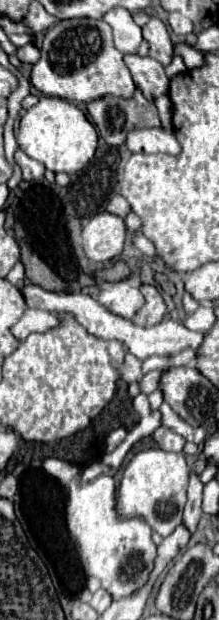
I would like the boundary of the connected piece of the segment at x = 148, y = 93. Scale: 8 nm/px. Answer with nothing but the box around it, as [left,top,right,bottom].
[125,55,169,101]

